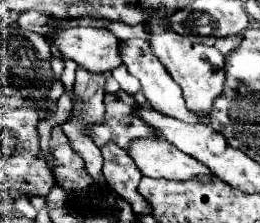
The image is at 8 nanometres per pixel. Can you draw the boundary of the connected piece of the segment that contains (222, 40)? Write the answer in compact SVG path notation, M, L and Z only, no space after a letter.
M219 37L217 43L215 43L215 47L217 47L223 55L227 55L227 53L233 51L235 47L239 47L239 43L241 43L241 37Z

